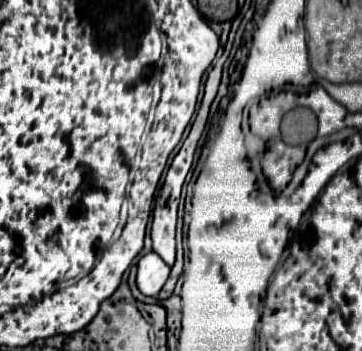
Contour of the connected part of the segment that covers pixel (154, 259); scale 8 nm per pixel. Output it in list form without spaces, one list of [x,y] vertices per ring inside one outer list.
[[[151,251],[143,255],[137,263],[137,287],[143,295],[157,295],[169,277],[169,267],[161,261],[161,257]]]

